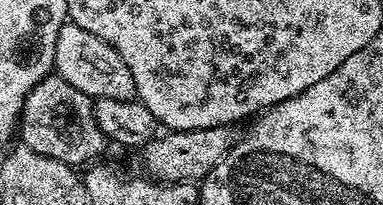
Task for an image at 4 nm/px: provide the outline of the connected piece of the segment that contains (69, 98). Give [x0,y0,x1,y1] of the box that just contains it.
[21,75,109,167]

